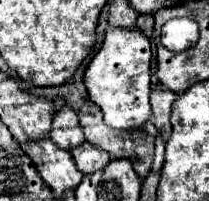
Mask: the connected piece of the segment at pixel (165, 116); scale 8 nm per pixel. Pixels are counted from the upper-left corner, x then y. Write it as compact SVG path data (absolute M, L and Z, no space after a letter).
M153 90L151 92L151 110L153 110L153 124L159 130L157 144L165 146L171 136L171 112L173 104L179 96L171 90Z

